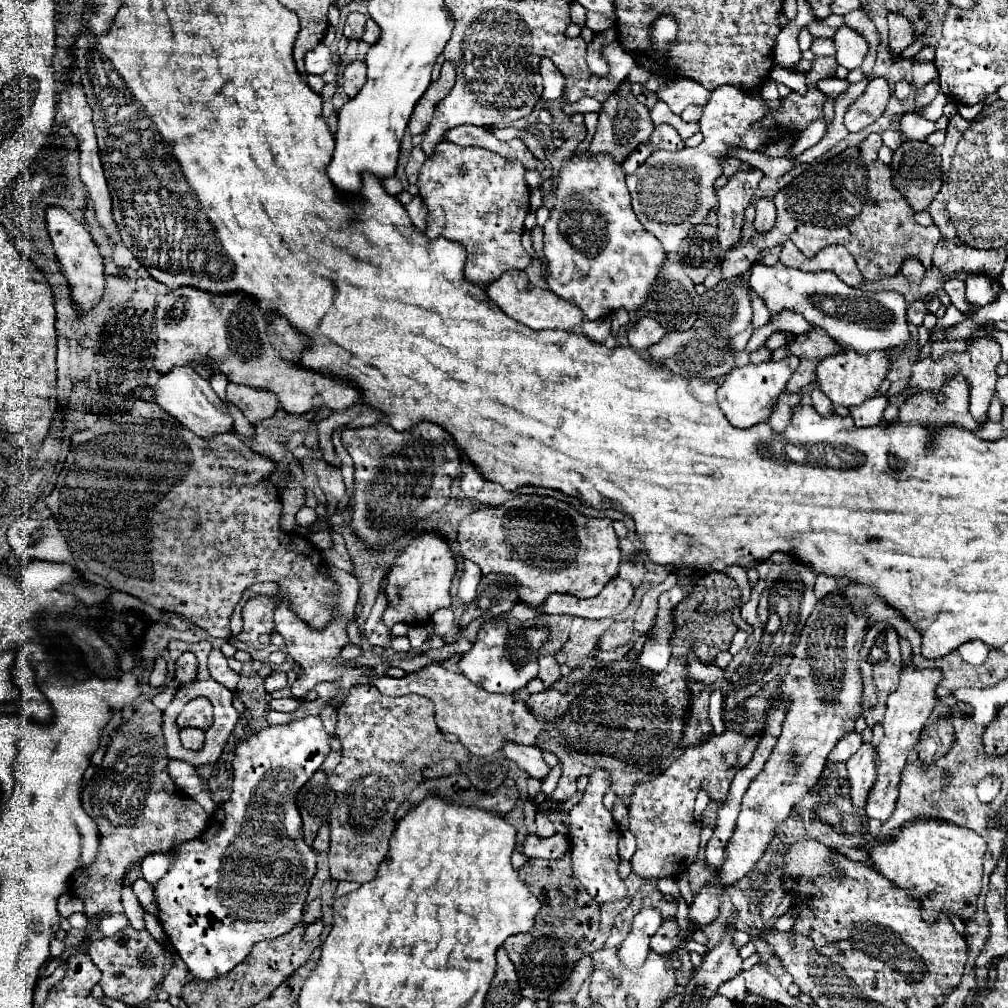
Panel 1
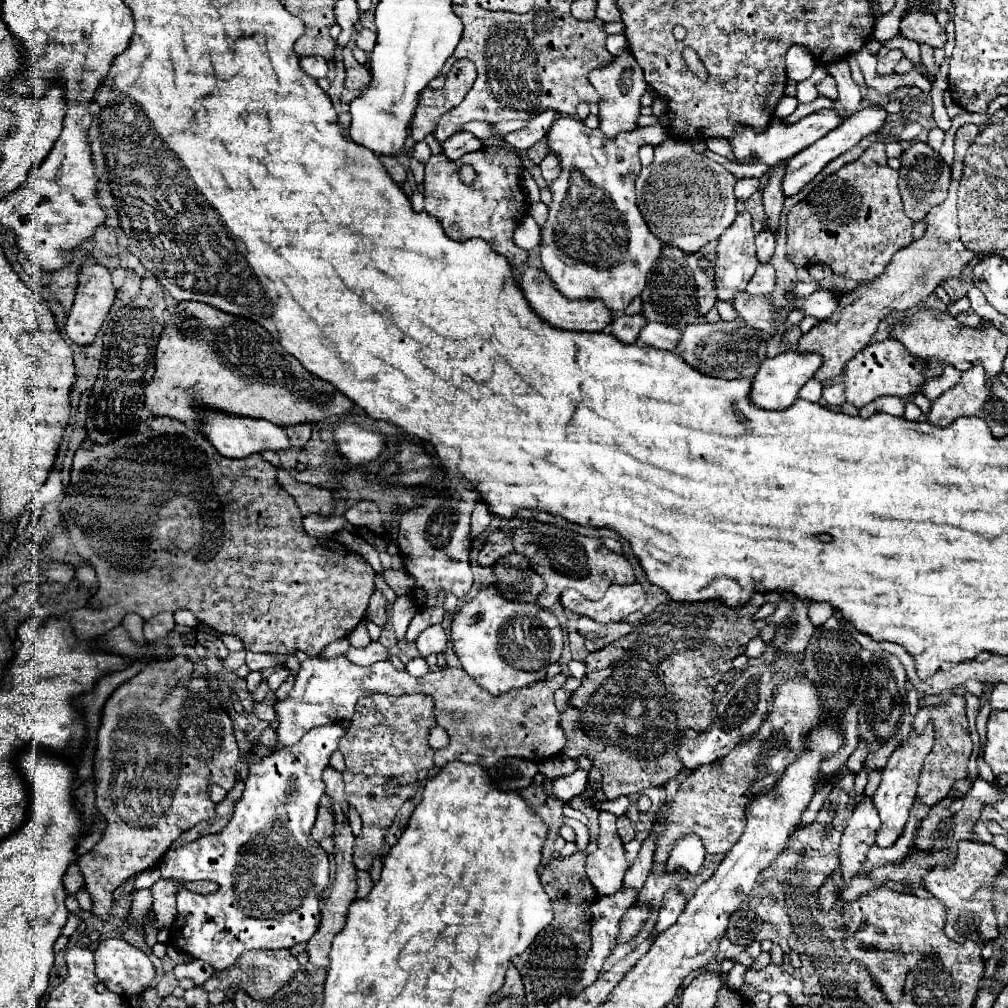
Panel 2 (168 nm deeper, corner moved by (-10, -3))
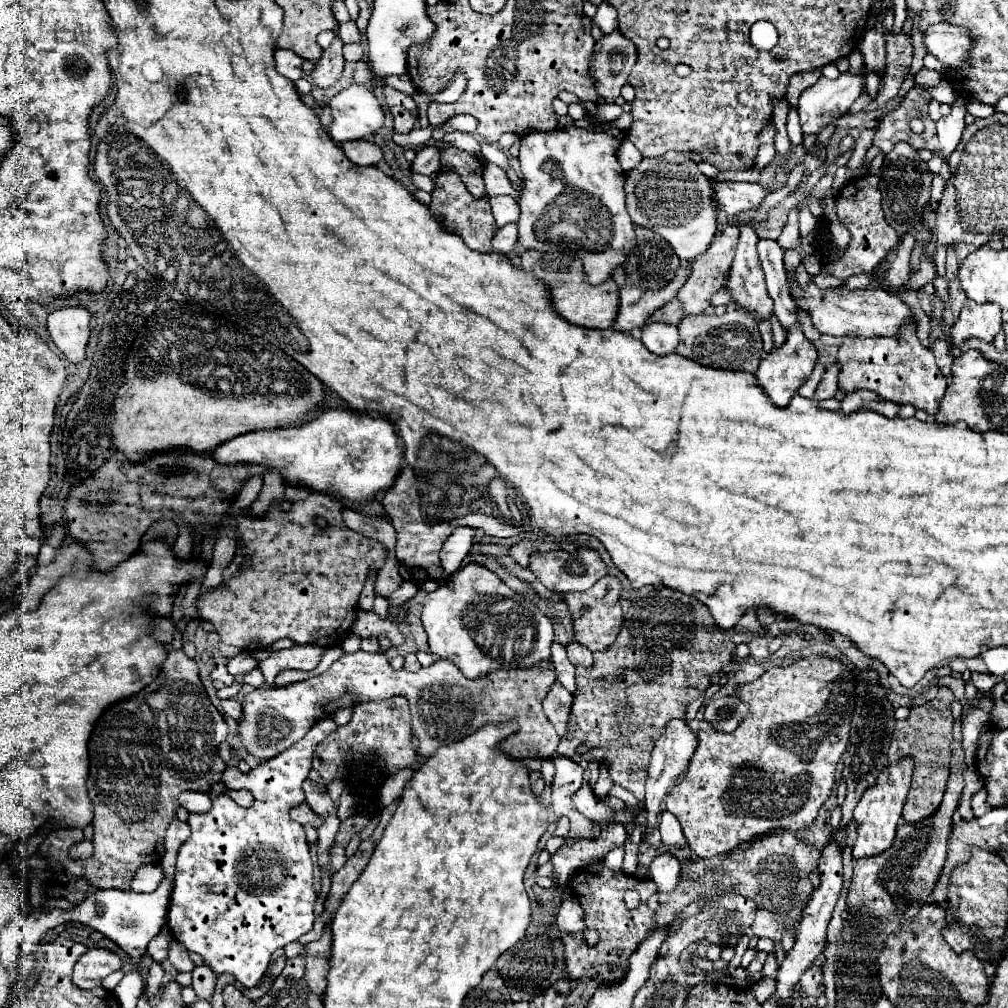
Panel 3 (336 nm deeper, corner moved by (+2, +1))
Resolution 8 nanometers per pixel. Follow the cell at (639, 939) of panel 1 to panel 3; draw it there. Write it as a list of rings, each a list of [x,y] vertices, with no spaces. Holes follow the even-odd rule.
[[[660,852],[650,864],[652,880],[658,886],[658,892],[664,896],[672,896],[680,876],[680,862],[672,852]]]

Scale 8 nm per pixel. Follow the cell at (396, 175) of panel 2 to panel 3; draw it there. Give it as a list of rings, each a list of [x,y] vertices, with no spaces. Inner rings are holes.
[[[350,140],[338,144],[344,152],[344,156],[358,166],[374,166],[382,160],[382,150],[380,146],[368,142],[368,140]]]

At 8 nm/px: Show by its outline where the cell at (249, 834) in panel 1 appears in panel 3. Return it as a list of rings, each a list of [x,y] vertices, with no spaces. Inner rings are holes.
[[[332,718],[318,720],[310,728],[310,732],[302,740],[298,740],[298,744],[292,744],[286,752],[274,756],[274,760],[260,764],[248,774],[242,774],[238,768],[228,766],[222,774],[226,790],[212,800],[212,808],[204,814],[188,816],[192,834],[178,850],[168,926],[174,938],[190,952],[200,954],[216,974],[234,974],[238,982],[244,984],[244,988],[258,986],[258,980],[264,976],[274,950],[296,942],[302,934],[312,930],[316,892],[310,848],[304,828],[290,818],[288,810],[304,802],[302,782],[308,778],[308,772],[312,768],[312,754],[316,746],[334,730],[336,724]],[[230,790],[252,792],[254,804],[250,808],[238,806],[228,796]]]

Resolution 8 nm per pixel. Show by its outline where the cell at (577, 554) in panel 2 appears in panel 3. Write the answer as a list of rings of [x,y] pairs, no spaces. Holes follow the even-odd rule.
[[[580,548],[572,554],[566,550],[532,554],[530,568],[554,594],[588,590],[606,576],[606,564],[590,548]]]

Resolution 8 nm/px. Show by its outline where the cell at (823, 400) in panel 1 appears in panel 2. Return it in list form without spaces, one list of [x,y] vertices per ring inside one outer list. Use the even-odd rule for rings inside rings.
[[[836,382],[836,384],[828,384],[822,392],[822,398],[828,402],[828,404],[844,404],[844,388],[842,388],[842,382]]]

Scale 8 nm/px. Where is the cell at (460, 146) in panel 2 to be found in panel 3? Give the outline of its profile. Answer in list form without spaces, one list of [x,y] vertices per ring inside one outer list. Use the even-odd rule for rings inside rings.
[[[428,146],[428,148],[424,148],[422,152],[418,152],[410,168],[412,168],[412,172],[416,172],[416,174],[434,176],[434,174],[438,172],[438,148]]]

